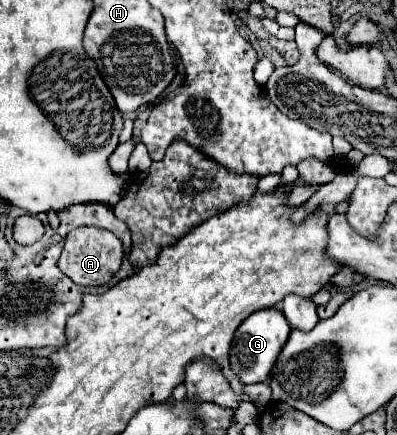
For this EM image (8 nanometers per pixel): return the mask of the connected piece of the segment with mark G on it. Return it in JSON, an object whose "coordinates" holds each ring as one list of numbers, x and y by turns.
{"coordinates":[[266,307,266,309,254,311,248,319,244,319,244,323,236,329,236,335,232,341,232,351,230,351,232,371,240,377,240,381,244,385,260,383,260,381,268,379,268,373,270,373,272,365,276,363,276,357,278,357,280,349,284,347,284,341,288,339,290,331,292,329,288,325,284,313,276,307]]}

